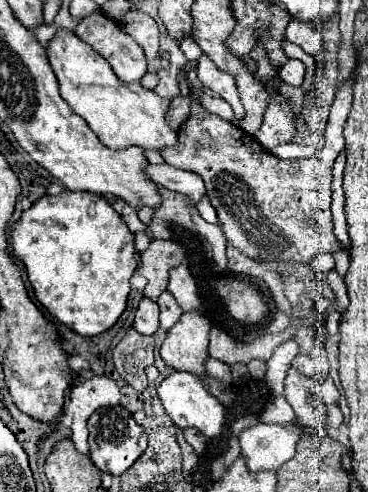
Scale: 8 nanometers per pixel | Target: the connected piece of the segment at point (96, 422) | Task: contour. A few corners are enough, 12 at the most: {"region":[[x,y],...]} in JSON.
{"region":[[123,406],[87,420],[91,460],[123,474],[147,448],[147,432]]}

